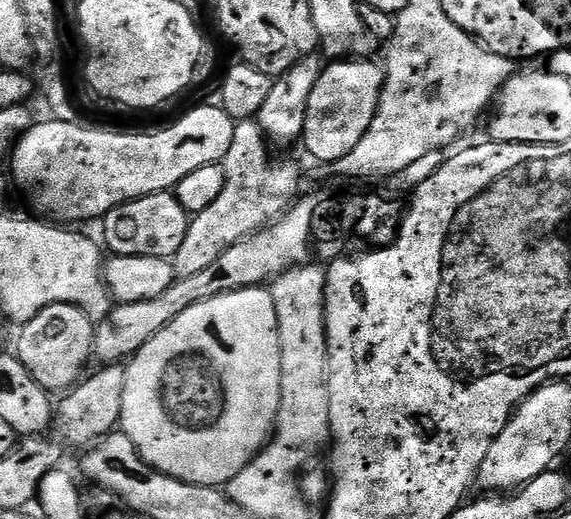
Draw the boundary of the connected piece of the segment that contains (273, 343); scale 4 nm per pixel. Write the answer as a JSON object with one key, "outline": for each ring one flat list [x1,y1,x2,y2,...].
{"outline":[[256,286,253,288,242,288,232,292,222,292,213,298,205,298,205,302,197,302,177,314,165,330,153,334,141,350,130,357,125,364,125,394,121,394,121,418,119,419,121,430,131,439,133,446,141,454,149,466,161,470,178,480,193,482,201,486,213,486,214,488,225,486,245,466,249,466,251,459,267,445,267,441,275,434,275,423,281,410,281,338,277,330,277,310,273,310,273,298,266,287]]}

